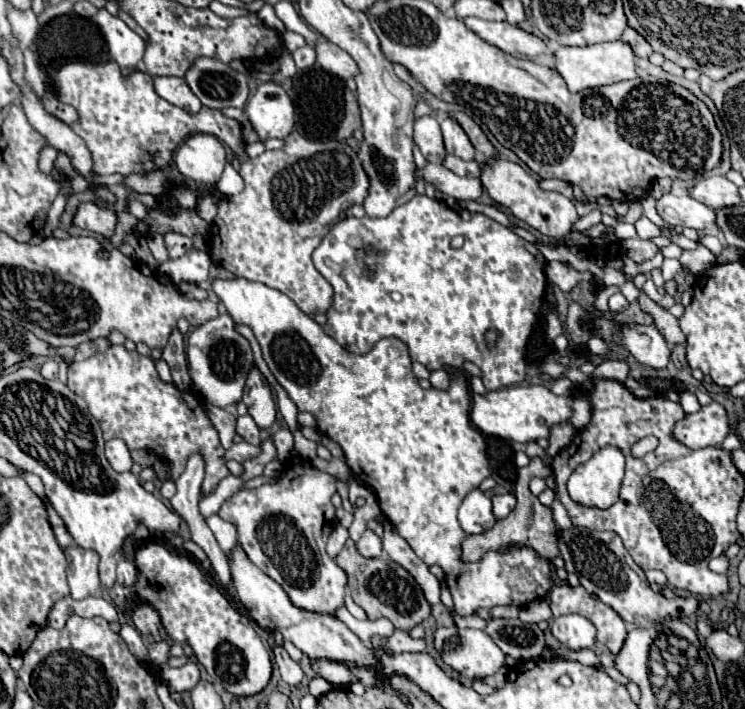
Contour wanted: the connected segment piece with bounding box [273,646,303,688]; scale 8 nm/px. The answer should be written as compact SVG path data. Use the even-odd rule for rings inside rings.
M273 646L273 654L275 654L275 662L277 662L277 666L279 666L281 678L283 678L291 688L299 686L301 680L303 680L303 670L301 670L301 666L289 658L289 654L285 652L283 646Z

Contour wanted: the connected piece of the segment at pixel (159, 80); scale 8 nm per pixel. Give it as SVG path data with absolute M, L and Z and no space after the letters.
M157 76L155 78L155 92L165 98L169 104L179 106L187 110L189 114L197 114L201 110L199 98L189 90L183 78L171 78L171 76Z

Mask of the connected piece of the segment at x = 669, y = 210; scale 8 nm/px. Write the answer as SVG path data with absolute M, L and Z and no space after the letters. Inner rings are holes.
M671 192L663 194L655 202L655 210L669 226L689 226L689 228L701 230L705 228L705 224L715 222L715 212L687 194L683 196L677 196Z

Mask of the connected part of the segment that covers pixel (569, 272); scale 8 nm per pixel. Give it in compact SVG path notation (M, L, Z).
M549 262L545 268L545 276L551 284L559 286L563 292L571 292L581 282L583 274L561 262Z

